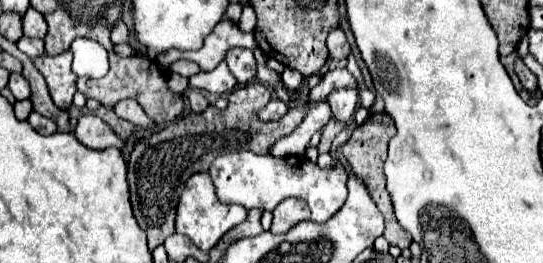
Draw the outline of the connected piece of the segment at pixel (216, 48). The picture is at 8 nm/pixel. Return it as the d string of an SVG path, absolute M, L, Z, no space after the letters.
M221 20L215 26L215 30L205 38L205 44L201 50L179 51L172 49L159 54L155 61L162 70L167 70L173 62L179 59L193 60L201 66L201 70L213 70L219 66L219 62L225 60L227 50L233 46L255 50L257 42L255 42L253 32L243 32L233 22Z

